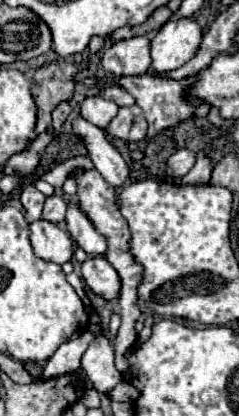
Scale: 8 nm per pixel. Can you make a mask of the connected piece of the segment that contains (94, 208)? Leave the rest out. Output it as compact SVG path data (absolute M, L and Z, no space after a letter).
M96 169L92 171L86 171L86 173L80 173L76 177L78 181L78 205L82 207L82 211L92 219L92 223L96 225L96 229L108 239L108 253L106 253L106 259L110 261L110 265L118 271L120 275L120 295L118 295L118 301L116 301L116 313L122 315L122 325L118 329L118 335L114 339L114 353L116 353L116 369L126 375L130 371L130 365L128 365L128 357L132 353L132 347L134 347L134 341L136 341L136 331L134 331L134 323L138 321L140 317L140 309L136 305L136 299L138 299L138 293L136 293L136 287L142 279L142 267L132 259L132 255L128 253L128 239L130 239L130 233L128 233L128 225L124 221L124 217L120 215L118 211L118 205L116 205L116 191L112 185L108 185L100 173Z

